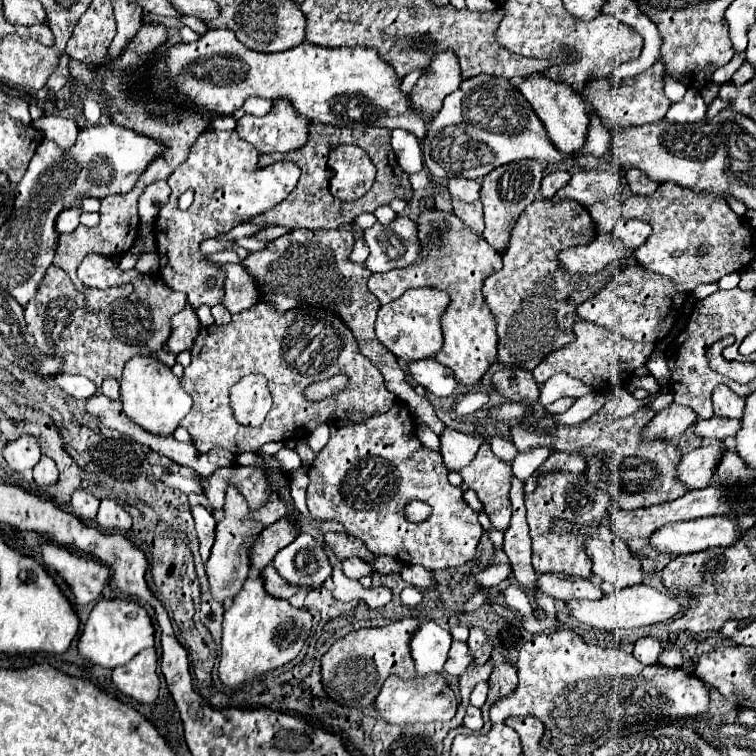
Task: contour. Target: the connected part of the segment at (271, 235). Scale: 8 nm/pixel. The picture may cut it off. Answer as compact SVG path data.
M270 226L270 228L266 228L266 230L258 230L254 236L258 236L258 240L274 240L274 238L278 238L278 236L282 236L282 234L286 234L288 230L284 228L284 226Z

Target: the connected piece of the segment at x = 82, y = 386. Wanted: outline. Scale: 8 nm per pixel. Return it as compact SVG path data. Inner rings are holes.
M58 374L58 376L44 376L46 382L56 384L58 388L62 388L66 394L86 400L88 396L96 394L96 386L84 378L84 376L70 376L70 374Z

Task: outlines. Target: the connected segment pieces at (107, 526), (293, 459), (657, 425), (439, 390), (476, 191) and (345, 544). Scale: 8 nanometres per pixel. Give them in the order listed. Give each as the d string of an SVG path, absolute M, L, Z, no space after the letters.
M102 500L100 502L100 510L98 510L96 522L106 532L118 530L122 534L128 534L132 530L130 514L120 504L116 504L114 500Z
M282 448L274 458L276 458L276 462L278 462L278 468L280 468L286 476L292 476L292 472L296 470L296 466L302 464L300 458L298 458L298 454L296 454L296 450L288 450L288 448Z
M672 404L658 412L644 428L642 428L642 440L666 440L680 436L692 422L696 420L696 414L690 408L684 408L680 404Z
M422 358L422 360L408 362L408 372L416 384L424 386L428 392L436 396L450 396L456 388L452 370L438 364L434 358Z
M452 178L448 182L448 190L450 190L452 198L458 198L462 202L474 202L480 198L480 184L476 180Z
M328 532L328 534L324 534L324 540L326 540L326 544L334 550L334 553L340 562L354 556L357 556L362 560L374 558L374 554L362 544L362 540L358 540L358 538L354 538L354 536Z

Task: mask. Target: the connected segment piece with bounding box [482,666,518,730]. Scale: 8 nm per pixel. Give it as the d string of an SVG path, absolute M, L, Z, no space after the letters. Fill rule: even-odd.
M494 666L490 678L488 678L488 700L482 706L482 716L484 716L484 730L490 730L490 718L488 718L488 710L490 704L494 704L498 698L504 698L506 694L514 692L518 686L518 676L516 676L516 668L514 666Z

